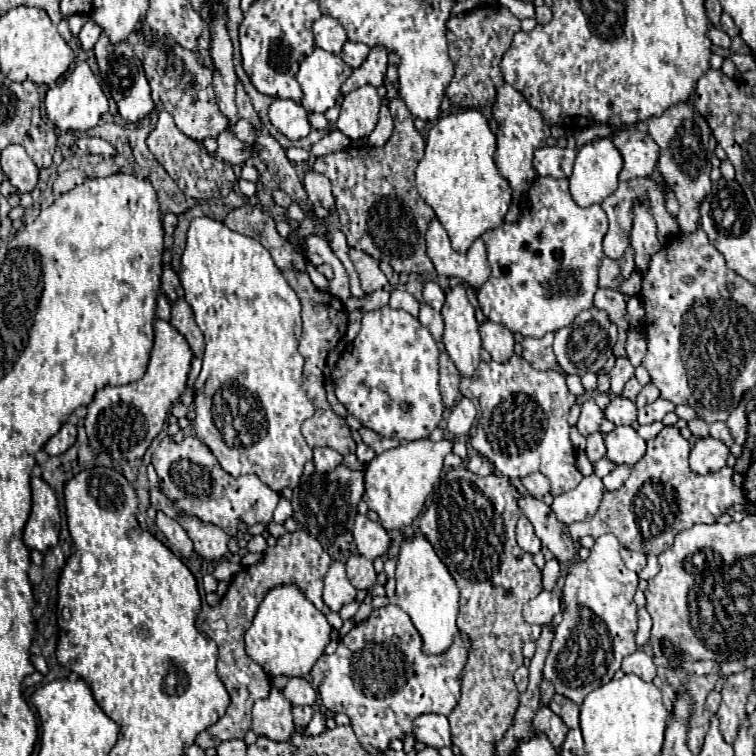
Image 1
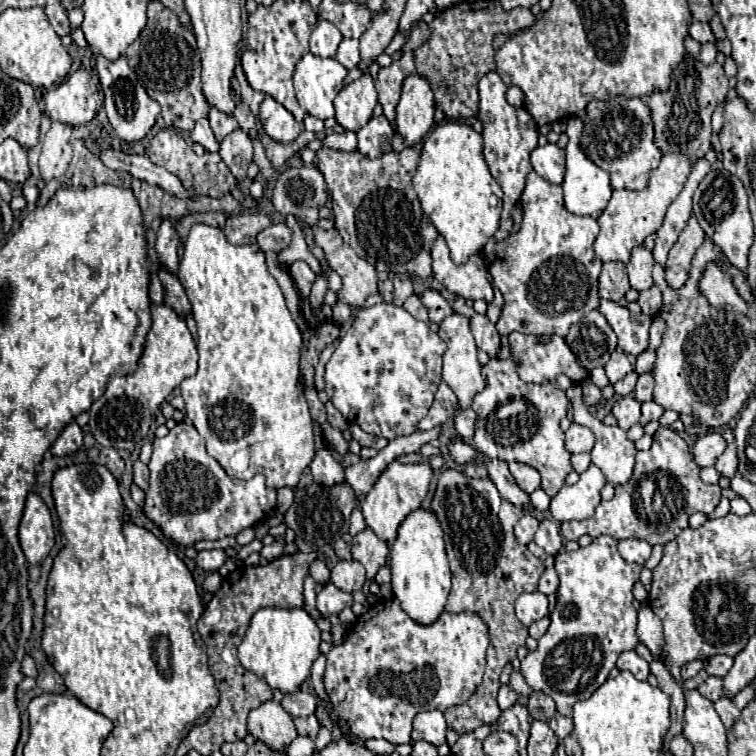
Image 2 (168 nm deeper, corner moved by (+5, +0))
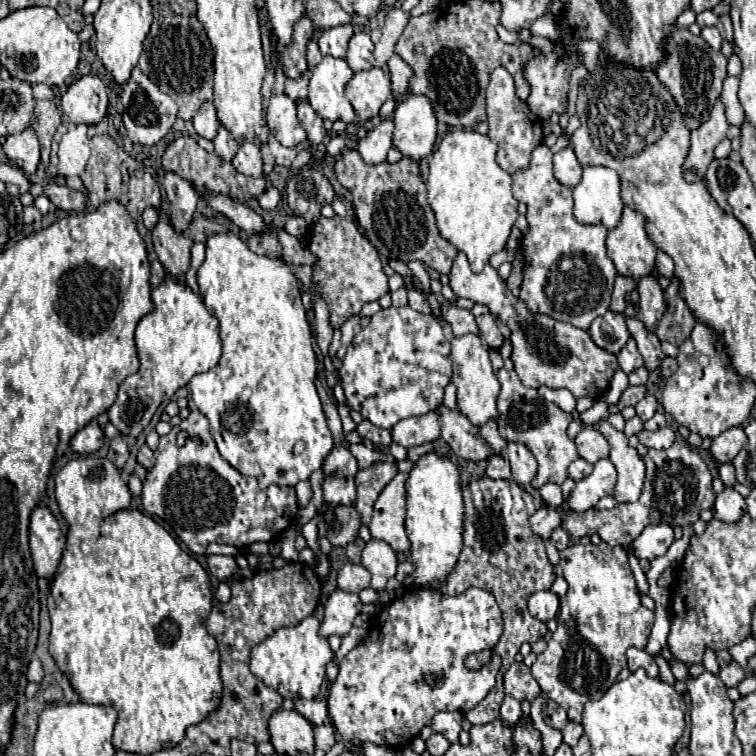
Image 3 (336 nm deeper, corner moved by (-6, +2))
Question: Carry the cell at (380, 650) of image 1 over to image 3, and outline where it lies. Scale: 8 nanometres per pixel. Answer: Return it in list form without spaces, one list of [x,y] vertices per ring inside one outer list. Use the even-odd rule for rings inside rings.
[[[410,588],[406,590],[400,598],[392,600],[390,606],[386,606],[374,620],[372,624],[368,626],[368,634],[366,638],[354,648],[350,650],[344,660],[340,662],[340,672],[338,672],[338,678],[334,680],[334,684],[330,686],[328,690],[328,712],[332,716],[332,722],[334,726],[338,728],[340,736],[352,744],[358,744],[358,742],[372,742],[372,744],[380,744],[380,746],[390,746],[390,748],[404,748],[408,746],[418,734],[420,730],[432,722],[432,716],[440,710],[458,710],[462,714],[466,714],[468,710],[472,710],[478,702],[482,702],[486,698],[486,694],[494,688],[496,684],[496,674],[500,670],[500,656],[494,652],[494,646],[498,644],[500,636],[502,636],[502,612],[494,600],[494,596],[486,590],[480,590],[480,588],[468,588],[468,592],[460,594],[460,596],[448,596],[448,594],[434,594],[426,588]],[[482,650],[492,650],[492,660],[488,664],[484,664],[482,668],[478,670],[472,670],[466,666],[466,658],[472,656],[472,654],[478,654]]]

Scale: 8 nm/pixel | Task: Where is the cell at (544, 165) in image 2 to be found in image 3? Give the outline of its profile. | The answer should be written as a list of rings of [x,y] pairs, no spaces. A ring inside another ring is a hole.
[[[570,146],[556,152],[552,158],[552,164],[554,164],[554,176],[558,182],[562,182],[570,188],[574,188],[580,182],[582,166],[580,166],[580,162],[578,162],[578,158]]]

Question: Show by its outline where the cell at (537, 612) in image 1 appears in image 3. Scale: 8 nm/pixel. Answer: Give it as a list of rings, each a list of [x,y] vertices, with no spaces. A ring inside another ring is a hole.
[[[544,590],[544,592],[534,592],[530,598],[528,598],[528,610],[534,618],[546,622],[546,620],[552,620],[556,618],[558,614],[558,596],[550,590]]]

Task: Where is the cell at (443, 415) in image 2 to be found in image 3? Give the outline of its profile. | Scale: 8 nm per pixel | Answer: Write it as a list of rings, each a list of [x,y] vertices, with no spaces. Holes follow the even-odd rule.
[[[428,412],[424,416],[400,420],[392,428],[392,440],[404,448],[420,446],[424,442],[434,442],[440,438],[440,422],[438,422],[438,412]]]

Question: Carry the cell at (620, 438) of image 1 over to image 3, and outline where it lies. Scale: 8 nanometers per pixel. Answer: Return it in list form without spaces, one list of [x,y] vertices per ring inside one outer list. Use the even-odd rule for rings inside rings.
[[[601,420],[596,428],[604,434],[604,438],[610,444],[610,460],[616,466],[618,472],[618,484],[614,498],[618,502],[636,502],[642,492],[644,482],[644,462],[638,456],[636,448],[628,444],[628,438],[624,432],[616,430],[610,422]]]

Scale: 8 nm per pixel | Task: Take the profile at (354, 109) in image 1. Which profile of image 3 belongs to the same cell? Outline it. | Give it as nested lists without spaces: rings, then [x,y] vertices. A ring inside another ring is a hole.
[[[380,68],[356,72],[346,86],[346,98],[352,104],[358,120],[368,122],[378,116],[380,106],[390,96],[390,76]]]

